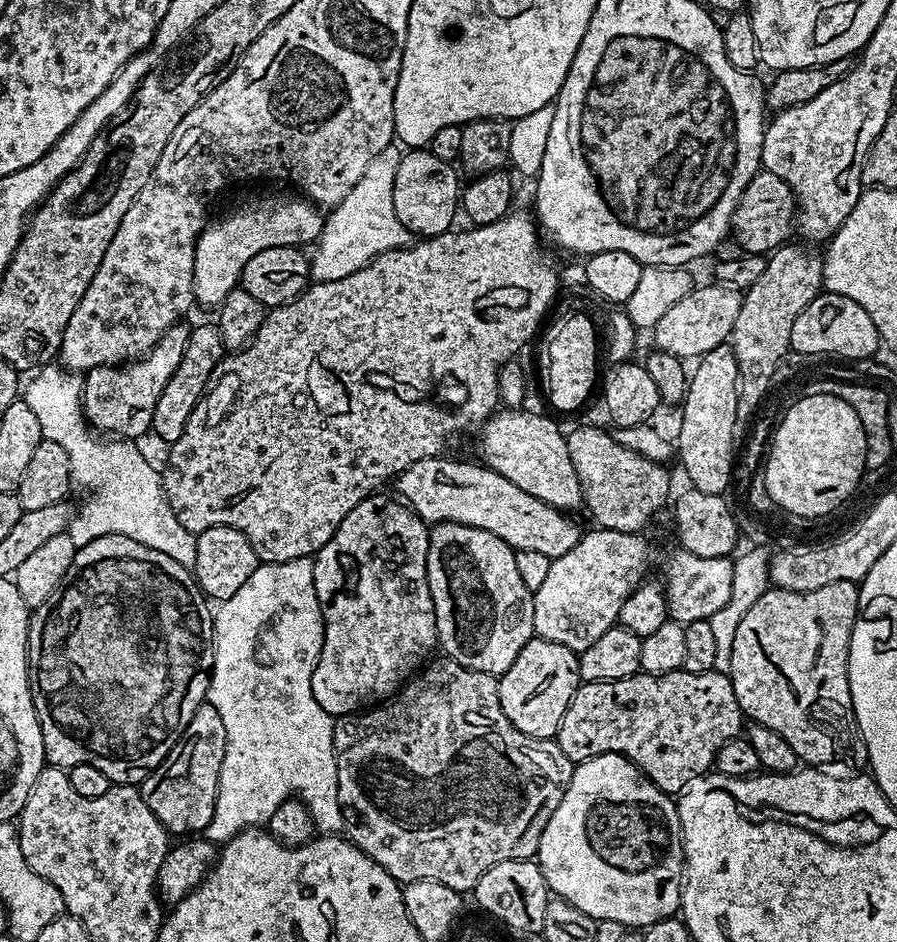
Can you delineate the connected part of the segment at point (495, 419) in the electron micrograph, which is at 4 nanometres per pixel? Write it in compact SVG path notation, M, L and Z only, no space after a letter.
M497 410L484 421L479 429L480 456L489 468L493 468L502 478L510 478L518 490L534 494L542 502L552 504L561 512L571 513L572 508L580 508L584 495L574 474L574 462L570 462L567 435L548 416L540 412L520 412L524 410Z

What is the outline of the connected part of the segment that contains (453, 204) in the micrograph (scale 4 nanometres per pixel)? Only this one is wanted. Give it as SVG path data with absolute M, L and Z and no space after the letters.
M408 150L403 153L398 162L398 174L394 174L394 208L398 214L398 218L402 222L402 226L406 226L406 230L409 234L416 238L427 238L430 236L440 236L442 233L449 231L453 227L452 224L456 220L456 212L458 216L458 209L462 204L462 183L456 177L456 172L449 161L443 160L442 158L434 158L434 154L430 150Z

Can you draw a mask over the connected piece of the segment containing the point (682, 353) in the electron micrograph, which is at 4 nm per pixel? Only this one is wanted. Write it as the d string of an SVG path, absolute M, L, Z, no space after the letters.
M711 282L693 287L692 293L682 302L670 306L662 318L658 318L656 327L651 329L650 336L656 339L655 347L662 352L669 352L681 358L699 358L705 356L714 346L725 343L734 330L738 310L742 310L744 301L741 289L729 288L727 284Z

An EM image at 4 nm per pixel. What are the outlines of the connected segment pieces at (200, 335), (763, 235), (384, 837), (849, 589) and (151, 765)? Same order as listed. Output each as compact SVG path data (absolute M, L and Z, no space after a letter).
M215 323L200 324L193 327L188 333L186 342L186 354L182 354L182 362L178 362L178 370L170 374L170 382L162 389L162 395L158 398L158 406L154 406L154 418L152 419L151 435L165 440L165 445L171 446L182 438L182 430L186 430L186 421L189 420L194 406L204 397L213 379L214 370L226 355L226 349L222 342L222 334Z
M758 171L746 186L738 206L734 210L731 235L748 254L771 254L777 248L789 243L791 232L798 220L796 195L773 172Z
M447 658L439 659L433 659L427 666L421 667L387 702L353 712L351 716L339 717L333 723L332 749L338 766L338 802L347 824L347 839L358 845L367 856L374 858L374 862L378 862L378 866L382 866L382 870L386 870L386 874L390 874L400 885L423 880L442 882L442 886L450 886L455 892L467 894L475 889L478 878L482 878L482 874L486 874L490 866L507 860L531 860L535 857L540 848L542 830L546 830L550 814L554 814L554 810L558 810L558 802L562 802L574 764L555 739L539 740L522 734L522 730L512 725L510 718L506 718L502 710L500 681L497 677L470 670Z
M857 581L830 582L822 590L791 592L769 587L746 610L746 618L734 630L734 650L730 654L730 675L741 713L751 723L770 726L782 734L794 749L797 761L808 766L832 766L845 760L860 770L868 763L866 742L854 714L848 681L848 651L856 613L860 610Z
M106 534L76 549L74 562L70 562L70 570L66 570L60 586L54 590L54 594L50 594L50 598L46 598L46 602L42 602L42 606L38 606L31 613L28 621L28 685L42 730L45 761L51 767L65 770L83 764L95 766L97 770L102 770L102 774L106 774L106 778L113 785L136 786L141 783L139 780L145 779L144 784L139 785L139 790L146 806L154 810L154 818L158 818L165 830L176 838L188 838L193 834L203 833L204 828L214 818L214 802L226 754L226 726L222 726L218 710L214 710L212 704L205 702L216 649L214 616L210 608L208 612L208 607L209 601L201 592L195 575L178 562L174 562L174 558L166 558L166 554L150 550L150 546L134 542L134 538L126 538L122 534Z

